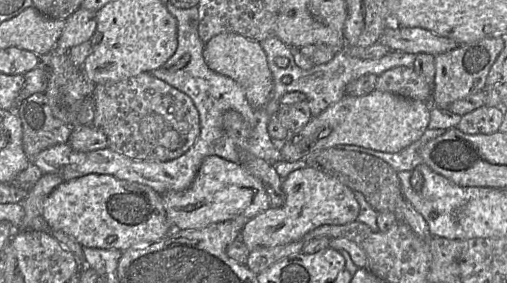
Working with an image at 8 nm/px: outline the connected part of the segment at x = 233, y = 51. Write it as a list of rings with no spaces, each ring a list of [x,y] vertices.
[[[220,33],[205,43],[203,57],[211,70],[233,79],[242,87],[253,108],[262,108],[267,104],[273,91],[273,76],[266,53],[257,41],[236,33]]]

